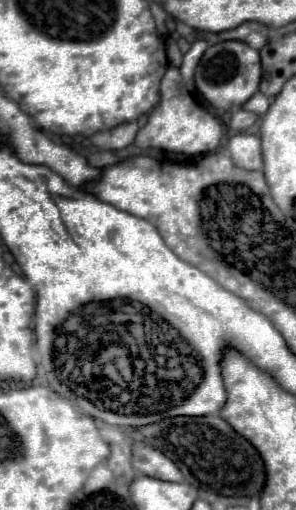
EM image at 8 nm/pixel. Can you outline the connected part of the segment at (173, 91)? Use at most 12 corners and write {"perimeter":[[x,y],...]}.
{"perimeter":[[168,67],[160,101],[134,143],[198,155],[214,151],[220,121]]}

